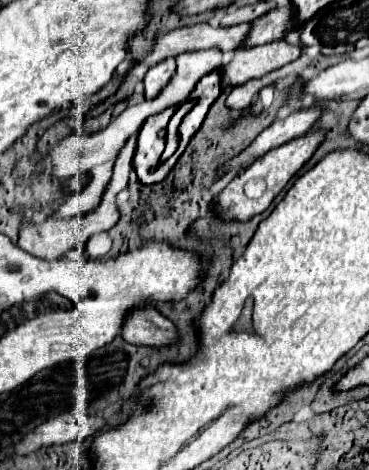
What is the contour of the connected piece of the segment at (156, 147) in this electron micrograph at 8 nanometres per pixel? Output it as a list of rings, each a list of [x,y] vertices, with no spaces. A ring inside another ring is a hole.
[[[168,107],[158,115],[152,115],[146,119],[140,137],[138,137],[138,147],[136,147],[136,155],[134,155],[134,171],[140,179],[142,185],[152,185],[152,183],[160,183],[160,179],[166,179],[168,171],[174,167],[176,161],[160,161],[162,153],[164,153],[164,143],[166,143],[166,127],[170,117],[176,113],[176,107]],[[164,129],[164,135],[162,131]],[[152,167],[156,167],[154,171],[150,171]]]

